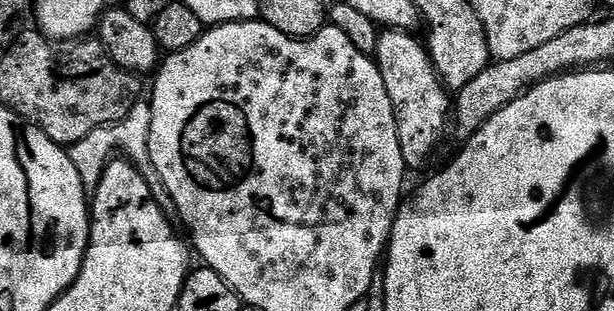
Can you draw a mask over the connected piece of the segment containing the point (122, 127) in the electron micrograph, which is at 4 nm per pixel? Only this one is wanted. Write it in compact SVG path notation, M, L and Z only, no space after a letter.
M139 99L132 107L132 111L128 111L128 115L124 115L124 119L120 119L114 125L100 127L96 131L92 131L92 135L84 135L84 139L80 139L80 143L69 146L70 158L72 163L76 163L76 171L80 171L80 179L84 183L86 190L93 191L100 183L102 173L106 170L111 158L115 155L121 155L144 175L152 195L158 200L159 207L169 210L171 208L170 196L166 193L164 183L160 179L158 172L154 170L154 164L150 161L151 131L152 111L145 100Z

